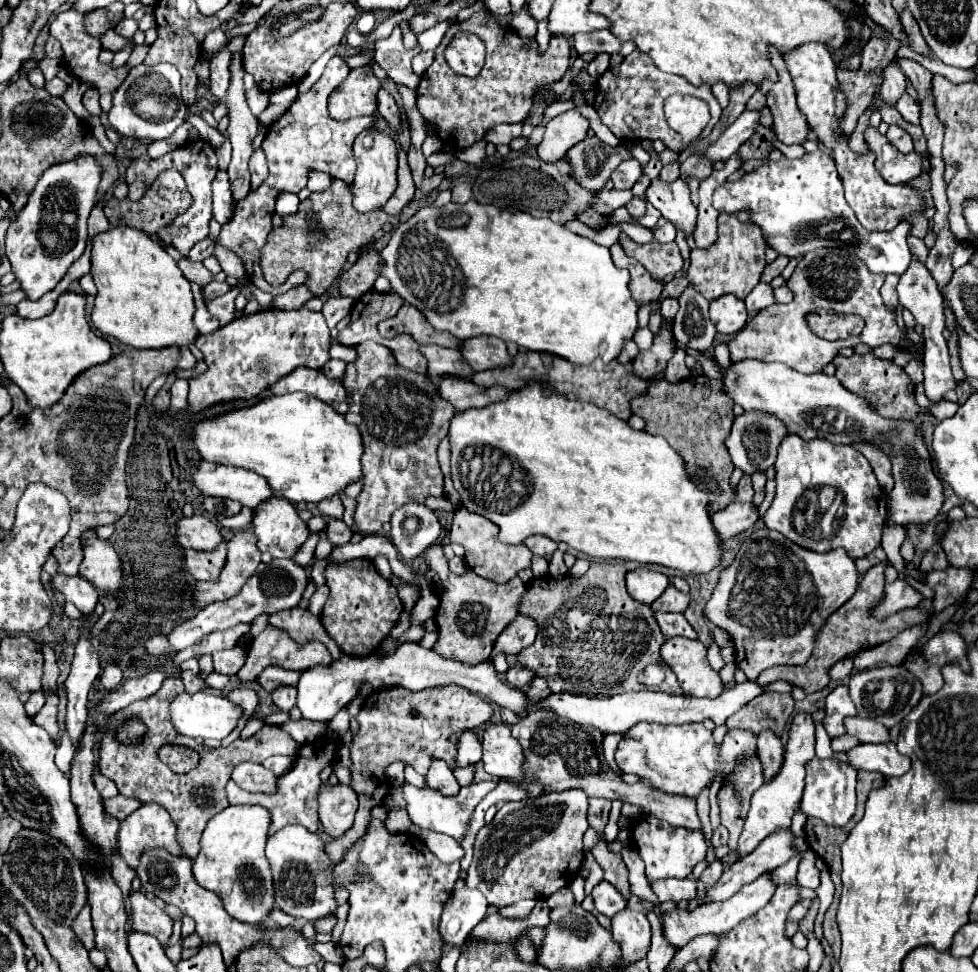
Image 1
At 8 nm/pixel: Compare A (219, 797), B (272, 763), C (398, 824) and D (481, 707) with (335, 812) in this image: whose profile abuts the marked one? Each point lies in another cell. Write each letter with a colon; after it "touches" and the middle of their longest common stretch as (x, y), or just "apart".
A: apart
B: apart
C: apart
D: touches (355, 812)

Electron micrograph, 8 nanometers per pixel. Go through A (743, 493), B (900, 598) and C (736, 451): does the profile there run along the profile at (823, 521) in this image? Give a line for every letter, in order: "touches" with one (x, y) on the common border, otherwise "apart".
A: apart
B: apart
C: touches (778, 447)

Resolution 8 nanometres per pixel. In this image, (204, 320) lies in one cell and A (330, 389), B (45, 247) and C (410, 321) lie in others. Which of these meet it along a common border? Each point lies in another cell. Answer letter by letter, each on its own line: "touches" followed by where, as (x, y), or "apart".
A: apart
B: apart
C: apart

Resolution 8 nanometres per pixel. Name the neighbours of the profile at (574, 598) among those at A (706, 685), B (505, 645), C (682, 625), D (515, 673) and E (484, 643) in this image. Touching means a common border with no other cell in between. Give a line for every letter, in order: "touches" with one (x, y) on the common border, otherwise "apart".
A: touches (660, 652)
B: touches (536, 631)
C: touches (659, 626)
D: touches (528, 668)
E: touches (520, 598)

